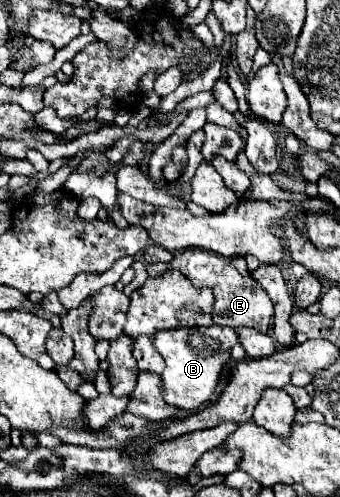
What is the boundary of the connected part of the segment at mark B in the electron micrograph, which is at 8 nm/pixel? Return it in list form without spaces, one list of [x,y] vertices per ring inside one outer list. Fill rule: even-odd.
[[[210,325],[202,329],[170,329],[156,333],[152,341],[166,363],[160,375],[164,401],[178,409],[196,411],[210,403],[210,395],[222,377],[222,367],[230,361],[230,349],[238,343],[238,335],[230,327]]]

